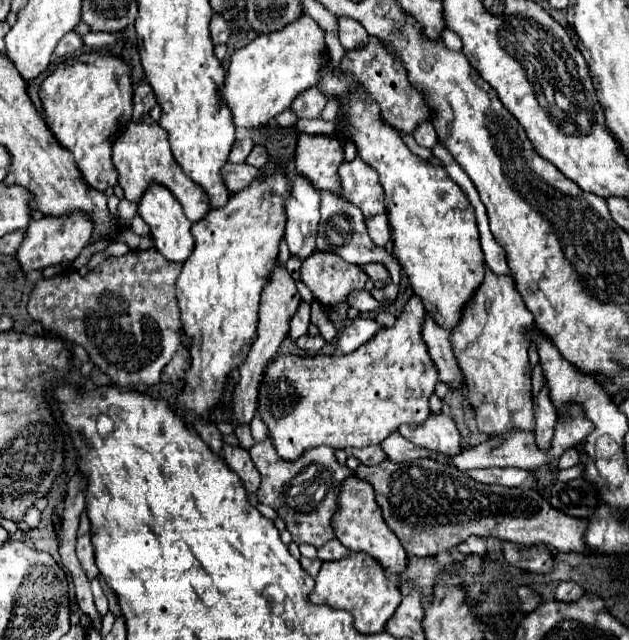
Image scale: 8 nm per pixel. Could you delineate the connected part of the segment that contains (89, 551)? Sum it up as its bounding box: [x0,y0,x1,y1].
[77,510,99,578]

